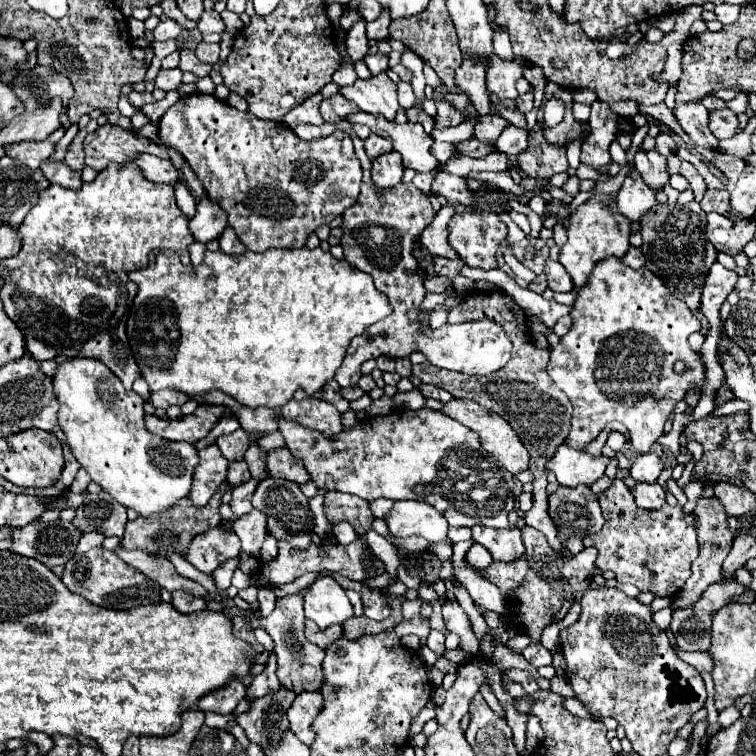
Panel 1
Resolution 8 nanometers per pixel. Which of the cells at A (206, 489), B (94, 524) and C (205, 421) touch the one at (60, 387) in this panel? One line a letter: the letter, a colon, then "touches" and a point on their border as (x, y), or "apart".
A: touches (193, 473)
B: touches (115, 499)
C: touches (164, 437)

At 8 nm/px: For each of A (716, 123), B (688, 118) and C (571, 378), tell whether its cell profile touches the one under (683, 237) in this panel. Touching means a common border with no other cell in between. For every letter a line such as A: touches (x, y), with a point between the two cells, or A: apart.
A: apart
B: apart
C: touches (668, 289)

